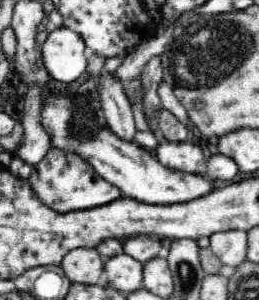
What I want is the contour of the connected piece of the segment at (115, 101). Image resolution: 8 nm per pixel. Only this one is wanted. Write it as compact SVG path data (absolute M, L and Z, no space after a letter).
M99 73L96 81L101 111L107 127L122 140L135 143L133 137L137 124L133 116L133 102L124 90L125 83L120 82L115 73Z

